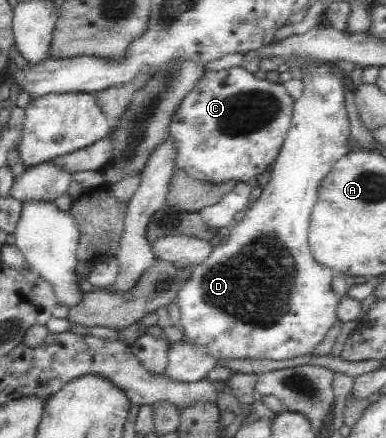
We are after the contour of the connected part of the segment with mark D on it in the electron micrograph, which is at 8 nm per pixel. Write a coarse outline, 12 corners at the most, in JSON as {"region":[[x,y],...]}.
{"region":[[303,66],[269,182],[178,292],[166,375],[313,354],[336,271],[308,233],[349,152],[343,87]]}

